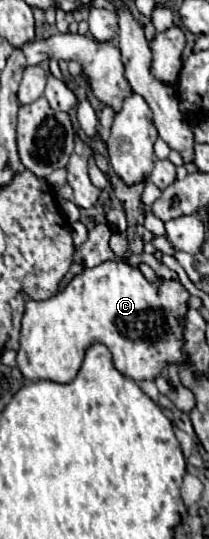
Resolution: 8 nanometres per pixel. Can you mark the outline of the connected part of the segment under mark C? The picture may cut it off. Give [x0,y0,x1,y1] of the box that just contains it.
[17,261,189,383]

